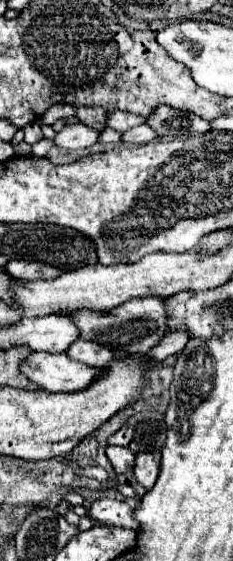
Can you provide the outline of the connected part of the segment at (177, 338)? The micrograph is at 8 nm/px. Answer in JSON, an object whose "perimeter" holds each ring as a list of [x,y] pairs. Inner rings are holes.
{"perimeter":[[[180,330],[180,334],[166,334],[166,336],[146,354],[146,358],[154,360],[154,362],[156,362],[156,360],[162,362],[164,358],[168,358],[168,356],[178,354],[180,350],[184,350],[186,342],[188,342],[188,334],[184,334],[184,330]]]}

